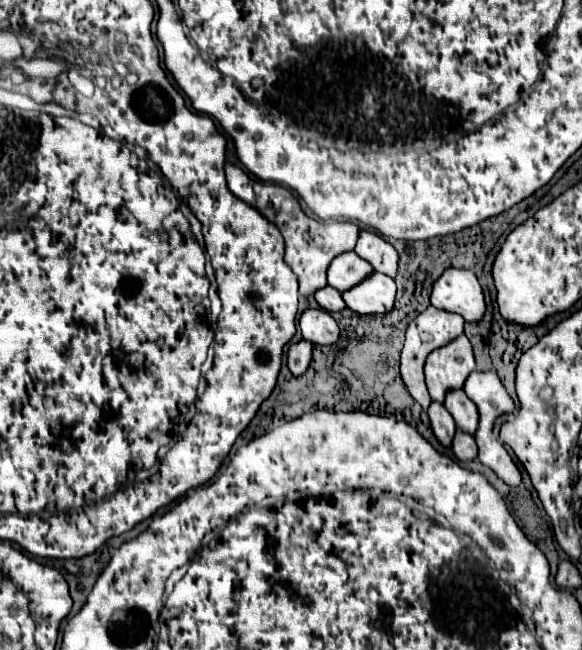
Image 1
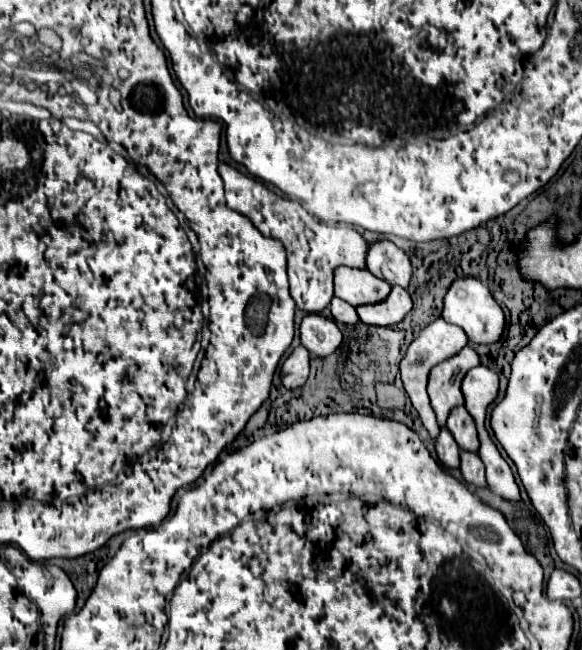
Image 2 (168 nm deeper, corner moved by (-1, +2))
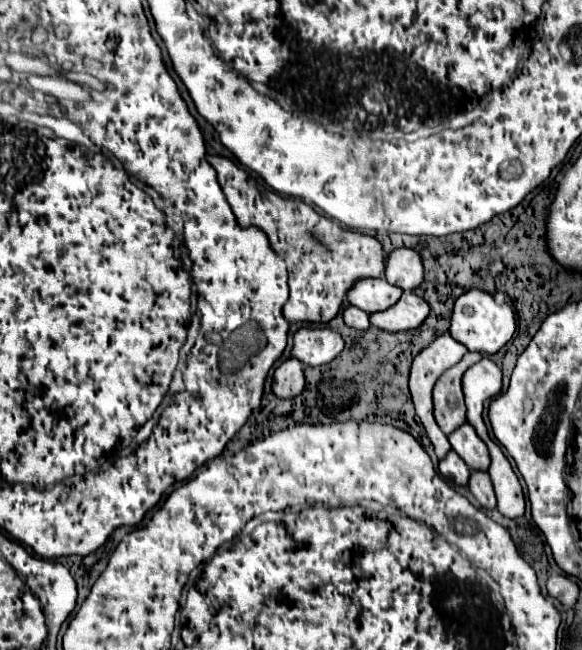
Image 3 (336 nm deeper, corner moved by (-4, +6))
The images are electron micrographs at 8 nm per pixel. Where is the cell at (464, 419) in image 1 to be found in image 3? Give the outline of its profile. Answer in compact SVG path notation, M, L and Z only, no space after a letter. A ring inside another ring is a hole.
M461 424L455 432L451 432L449 436L451 448L463 456L465 464L471 470L487 470L489 466L489 452L487 446L483 444L483 440L479 440L475 428L471 428L471 424Z

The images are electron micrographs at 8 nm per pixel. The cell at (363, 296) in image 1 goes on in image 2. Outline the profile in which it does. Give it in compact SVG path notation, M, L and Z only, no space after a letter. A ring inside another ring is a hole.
M394 286L388 300L384 300L384 304L360 306L356 310L358 310L358 316L360 316L360 320L364 324L370 324L370 326L394 326L394 324L402 322L404 316L412 310L412 298L404 288Z

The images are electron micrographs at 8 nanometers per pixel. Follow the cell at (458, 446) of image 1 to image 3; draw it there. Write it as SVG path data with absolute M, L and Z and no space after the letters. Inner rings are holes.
M471 470L469 476L469 490L471 494L479 500L479 504L483 508L495 508L495 492L493 492L493 484L487 472L475 472Z

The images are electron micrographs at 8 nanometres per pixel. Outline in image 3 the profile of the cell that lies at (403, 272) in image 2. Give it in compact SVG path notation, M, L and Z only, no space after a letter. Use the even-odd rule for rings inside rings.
M397 248L389 252L385 262L385 278L403 290L417 288L423 280L421 256L411 248Z

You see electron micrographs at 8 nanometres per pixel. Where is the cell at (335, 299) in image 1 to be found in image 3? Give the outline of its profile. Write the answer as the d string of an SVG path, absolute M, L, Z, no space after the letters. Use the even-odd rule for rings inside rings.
M347 306L343 310L343 320L347 326L351 328L357 328L357 330L367 330L369 328L369 316L367 312L355 308L355 306Z

